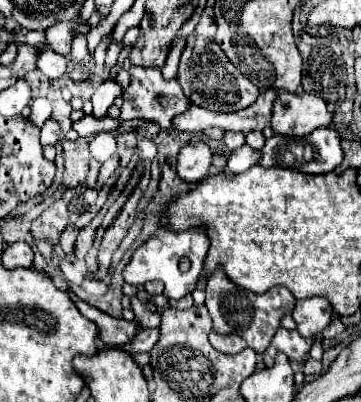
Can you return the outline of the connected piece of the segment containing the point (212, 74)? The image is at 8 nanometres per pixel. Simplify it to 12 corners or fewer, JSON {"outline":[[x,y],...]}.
{"outline":[[191,35],[177,79],[193,105],[231,113],[257,87],[213,41]]}

